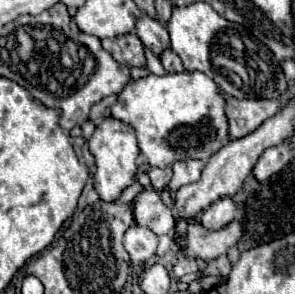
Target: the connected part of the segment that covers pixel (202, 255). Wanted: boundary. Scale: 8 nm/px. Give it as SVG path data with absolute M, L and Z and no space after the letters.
M189 219L187 237L183 241L175 239L175 243L185 249L183 251L185 255L199 257L203 261L211 261L211 259L217 259L219 255L223 255L229 247L237 245L241 233L243 233L243 227L239 221L231 221L229 225L225 225L225 229L207 231L199 223Z

